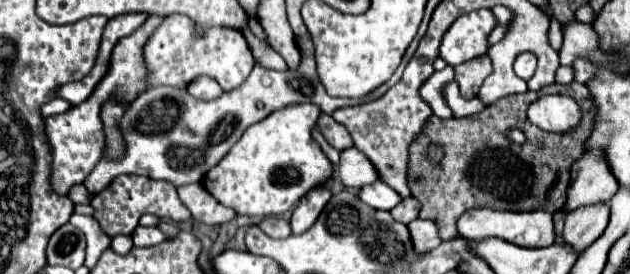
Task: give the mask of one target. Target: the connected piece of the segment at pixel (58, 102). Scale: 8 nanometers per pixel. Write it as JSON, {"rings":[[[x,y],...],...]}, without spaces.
{"rings":[[[54,99],[52,103],[46,103],[44,107],[42,107],[42,115],[44,117],[50,117],[50,115],[58,115],[60,111],[68,111],[72,105],[70,103],[66,103],[64,99]]]}

